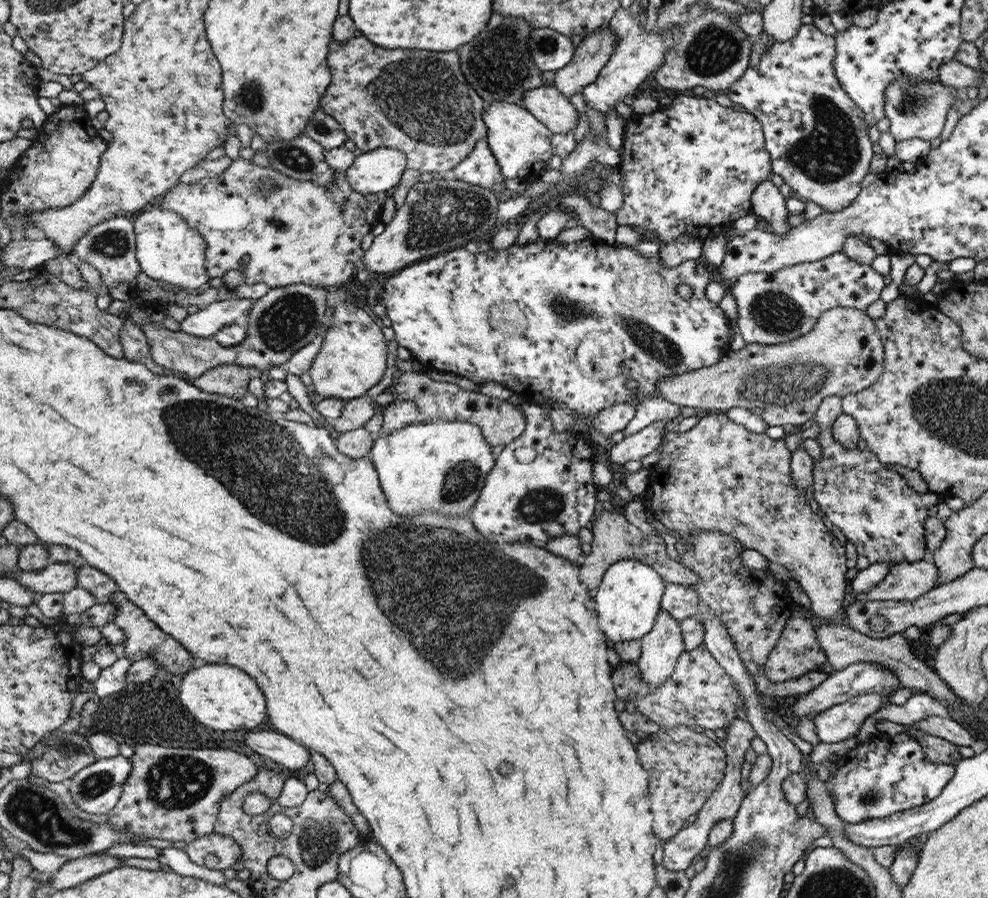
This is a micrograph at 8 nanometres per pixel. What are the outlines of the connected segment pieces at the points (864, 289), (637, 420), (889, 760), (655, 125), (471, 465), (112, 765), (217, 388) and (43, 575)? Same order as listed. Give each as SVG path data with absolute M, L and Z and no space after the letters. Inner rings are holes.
M844 251L836 252L814 262L802 262L776 272L752 272L738 278L728 286L729 292L737 302L738 316L735 319L748 344L774 345L794 341L808 334L817 320L827 310L838 306L865 311L873 302L880 299L884 288L883 274L878 274L870 265L851 259Z
M640 395L634 418L628 423L628 426L622 430L624 438L646 428L646 426L653 422L674 419L680 414L680 407L682 406L678 406L662 398Z
M907 731L897 733L895 736L882 736L871 742L859 743L847 753L850 760L838 767L826 784L836 814L844 823L850 824L881 819L929 803L943 791L943 787L950 782L956 770L955 764L941 764L928 760L917 738L912 738Z
M680 92L674 98L672 105L661 107L650 114L636 115L631 120L627 120L623 135L623 144L618 150L621 155L621 162L618 164L621 168L623 179L621 180L621 191L623 192L622 207L615 213L616 222L619 226L632 226L641 230L645 234L656 234L656 238L662 241L662 244L668 244L670 241L682 236L692 235L704 240L706 237L720 235L733 226L733 222L750 215L753 209L753 202L750 202L750 196L753 196L754 188L757 188L761 182L772 176L770 172L770 157L768 148L764 148L764 135L762 134L761 121L756 117L743 111L735 111L730 107L721 106L716 100L708 100L700 96L691 95L687 92Z
M430 419L429 423L410 423L386 436L380 434L374 439L370 460L377 468L381 487L393 513L413 517L418 513L430 511L455 517L469 514L480 499L485 480L496 465L492 449L491 444L486 442L485 436L482 435L481 427L474 423L462 419Z
M120 754L102 758L79 770L67 784L76 808L91 814L107 814L116 805L124 792L124 786L133 772L131 759Z
M219 364L199 377L189 377L188 375L182 377L207 393L226 395L242 400L246 394L248 383L257 374L258 371L251 367Z
M51 562L34 572L14 570L10 579L40 594L67 593L78 587L78 567L73 562Z

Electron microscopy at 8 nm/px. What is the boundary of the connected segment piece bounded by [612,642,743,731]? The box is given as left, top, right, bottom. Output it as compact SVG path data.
M704 642L682 653L669 680L659 687L647 685L635 661L621 661L612 674L616 696L622 702L636 704L642 715L662 729L702 726L706 730L723 728L726 731L743 712L743 698L736 683Z

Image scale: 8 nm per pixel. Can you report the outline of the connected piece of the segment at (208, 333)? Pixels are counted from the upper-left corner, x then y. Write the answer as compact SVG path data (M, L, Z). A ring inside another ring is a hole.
M238 298L213 302L206 308L197 311L172 326L187 335L208 338L215 335L221 328L234 325L240 316L250 315L250 309L256 302L252 298Z

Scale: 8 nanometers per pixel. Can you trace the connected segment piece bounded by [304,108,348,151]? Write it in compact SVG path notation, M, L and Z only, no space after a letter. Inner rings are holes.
M321 108L316 110L308 125L305 126L304 134L309 135L310 138L316 139L326 151L331 148L338 148L344 146L348 140L345 130L334 120L332 116L326 114Z

